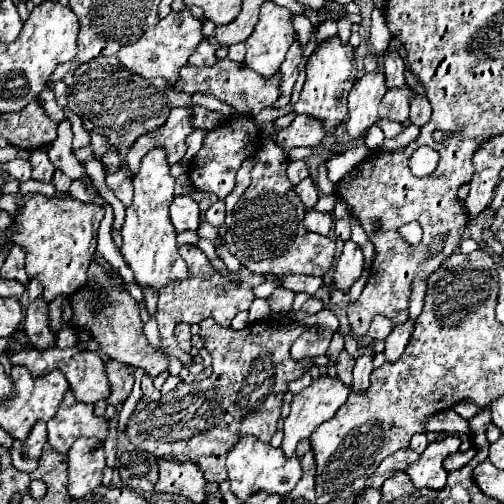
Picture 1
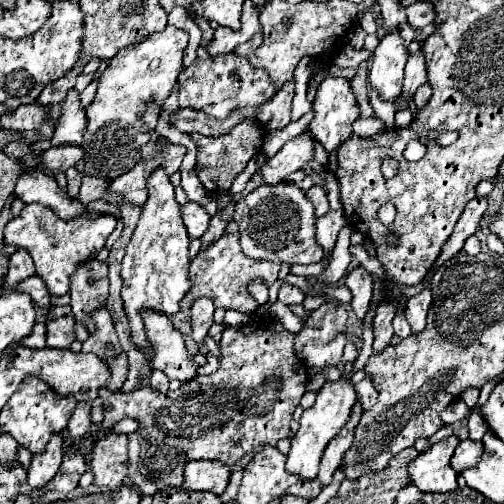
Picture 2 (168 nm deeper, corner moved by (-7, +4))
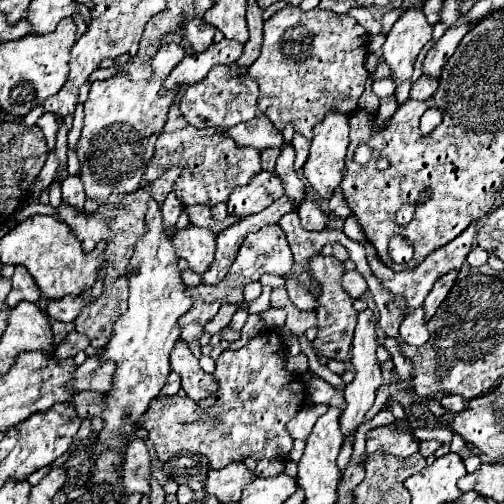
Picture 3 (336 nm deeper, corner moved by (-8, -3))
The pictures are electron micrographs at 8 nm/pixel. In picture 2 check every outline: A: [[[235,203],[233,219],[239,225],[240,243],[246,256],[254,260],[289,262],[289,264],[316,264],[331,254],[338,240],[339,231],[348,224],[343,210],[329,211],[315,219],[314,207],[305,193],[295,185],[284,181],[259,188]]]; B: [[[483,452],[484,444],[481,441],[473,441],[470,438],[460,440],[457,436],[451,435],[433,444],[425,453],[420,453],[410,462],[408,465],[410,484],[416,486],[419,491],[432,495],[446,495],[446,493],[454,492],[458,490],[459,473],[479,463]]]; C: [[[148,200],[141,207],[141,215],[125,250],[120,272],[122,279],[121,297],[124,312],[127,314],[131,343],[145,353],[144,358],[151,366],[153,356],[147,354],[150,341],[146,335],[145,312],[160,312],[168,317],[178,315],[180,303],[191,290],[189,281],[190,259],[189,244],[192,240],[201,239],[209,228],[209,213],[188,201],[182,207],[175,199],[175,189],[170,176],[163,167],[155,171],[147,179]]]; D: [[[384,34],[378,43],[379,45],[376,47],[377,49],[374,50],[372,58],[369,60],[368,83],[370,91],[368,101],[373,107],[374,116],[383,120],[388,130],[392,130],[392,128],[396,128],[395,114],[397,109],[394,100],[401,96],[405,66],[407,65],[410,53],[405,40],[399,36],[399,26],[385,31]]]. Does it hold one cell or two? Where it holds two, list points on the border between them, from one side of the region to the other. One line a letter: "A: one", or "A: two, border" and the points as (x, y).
A: two, border (316, 219), (315, 238), (324, 253)
B: two, border (460, 440), (450, 457), (450, 466), (458, 474)
C: two, border (181, 207), (180, 218), (185, 226), (186, 234), (191, 240)
D: two, border (370, 87), (374, 87), (383, 98), (393, 101)

